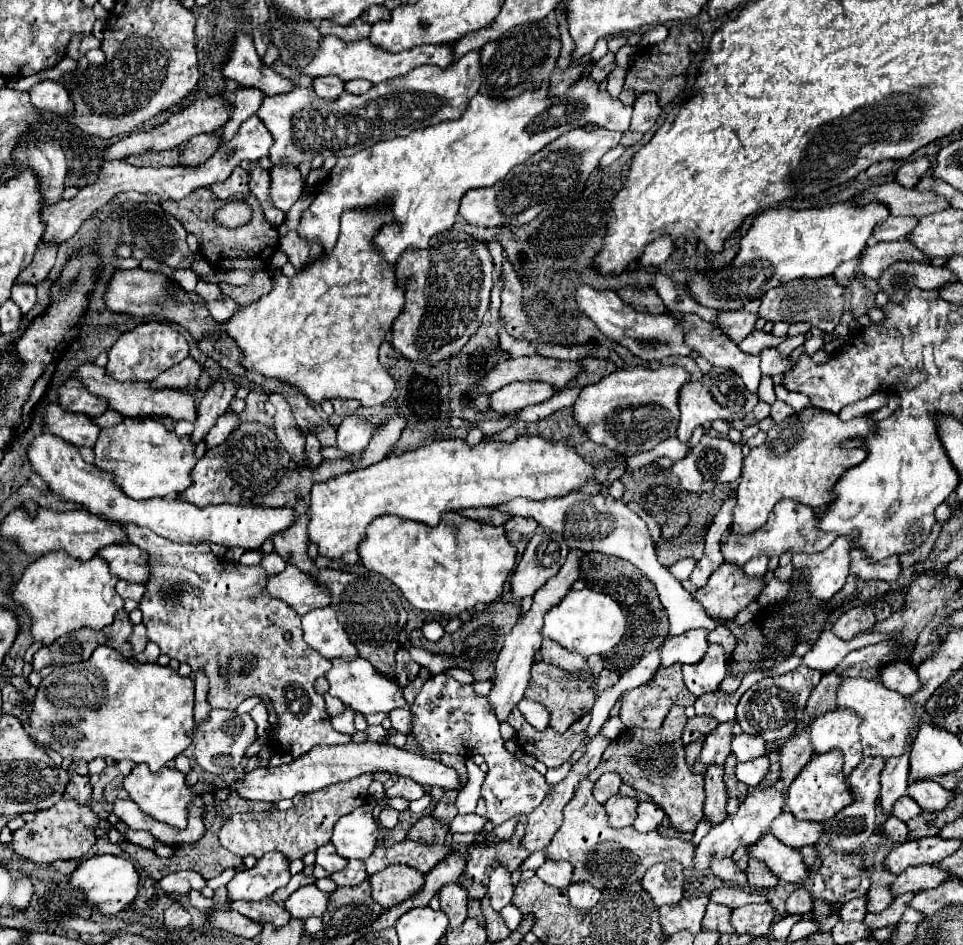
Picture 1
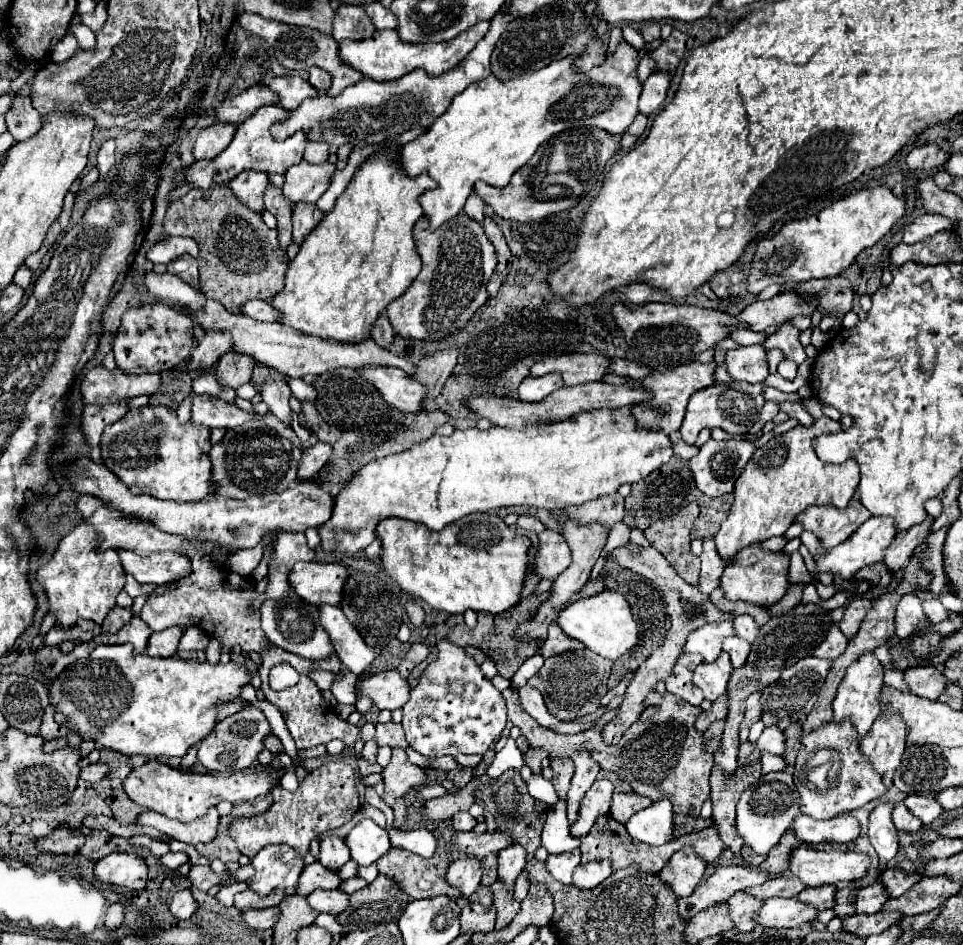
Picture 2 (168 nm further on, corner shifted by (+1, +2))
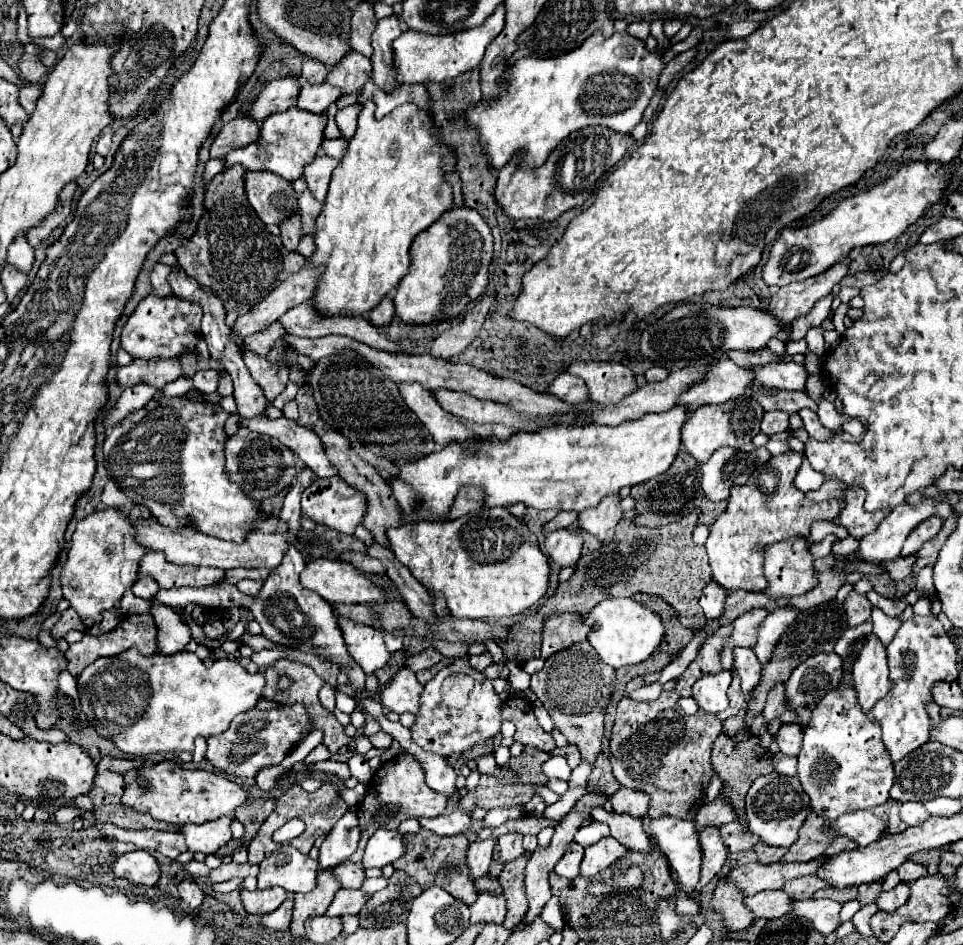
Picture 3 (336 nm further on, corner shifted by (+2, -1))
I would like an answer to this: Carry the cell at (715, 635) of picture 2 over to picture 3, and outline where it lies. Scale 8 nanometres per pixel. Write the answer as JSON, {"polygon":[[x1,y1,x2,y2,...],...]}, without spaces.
{"polygon":[[753,610,749,614,741,614,733,620,733,630,725,640,725,646,721,648,719,656,721,656,721,666,725,670,729,670,733,666,733,648,735,646,753,646,755,644,755,630,757,624,767,616,765,610]]}

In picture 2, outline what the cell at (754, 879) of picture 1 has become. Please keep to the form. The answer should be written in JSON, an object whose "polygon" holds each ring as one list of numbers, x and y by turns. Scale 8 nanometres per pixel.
{"polygon":[[784,833,784,837,780,839,780,843,768,853,766,861,760,865,762,871,766,873,788,873,788,859,790,859,790,853,800,847,802,841,798,841,798,837,794,837,794,833]]}

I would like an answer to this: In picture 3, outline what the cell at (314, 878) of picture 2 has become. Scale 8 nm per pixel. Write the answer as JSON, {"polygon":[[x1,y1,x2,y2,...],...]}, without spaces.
{"polygon":[[345,862,333,868,333,874,335,874,335,880,341,884,341,888,359,888,361,882,365,880,365,872,361,864,355,864,355,862]]}

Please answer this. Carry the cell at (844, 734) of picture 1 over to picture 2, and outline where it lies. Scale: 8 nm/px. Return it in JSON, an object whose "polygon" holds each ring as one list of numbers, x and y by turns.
{"polygon":[[864,653,858,661,854,661,854,665,846,669,846,677,838,687,838,693,834,699,834,721,842,721,846,717,852,719,860,737,864,737,880,713,880,689,884,685,882,677,884,677,884,667,880,665,874,653]]}

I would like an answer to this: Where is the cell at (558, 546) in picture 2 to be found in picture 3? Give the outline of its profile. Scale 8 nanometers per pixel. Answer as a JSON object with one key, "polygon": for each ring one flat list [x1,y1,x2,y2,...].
{"polygon":[[555,530,549,536,545,536,543,546,555,566,559,568,575,566,577,560,581,558,583,538,579,534,569,534,567,530]]}

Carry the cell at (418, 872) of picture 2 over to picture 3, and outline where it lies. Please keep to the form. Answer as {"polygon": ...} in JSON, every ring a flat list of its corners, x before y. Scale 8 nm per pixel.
{"polygon":[[421,828,421,832,403,834,403,844,405,844,405,856,395,860,393,868,407,872,413,880,417,880,421,884,423,890,431,888,431,886,441,886,453,898,457,898,465,904,473,904,473,900,477,898,477,892,475,892,473,882,469,880,469,870,465,868,465,854,467,854,469,842,463,834,439,836,435,832]]}

